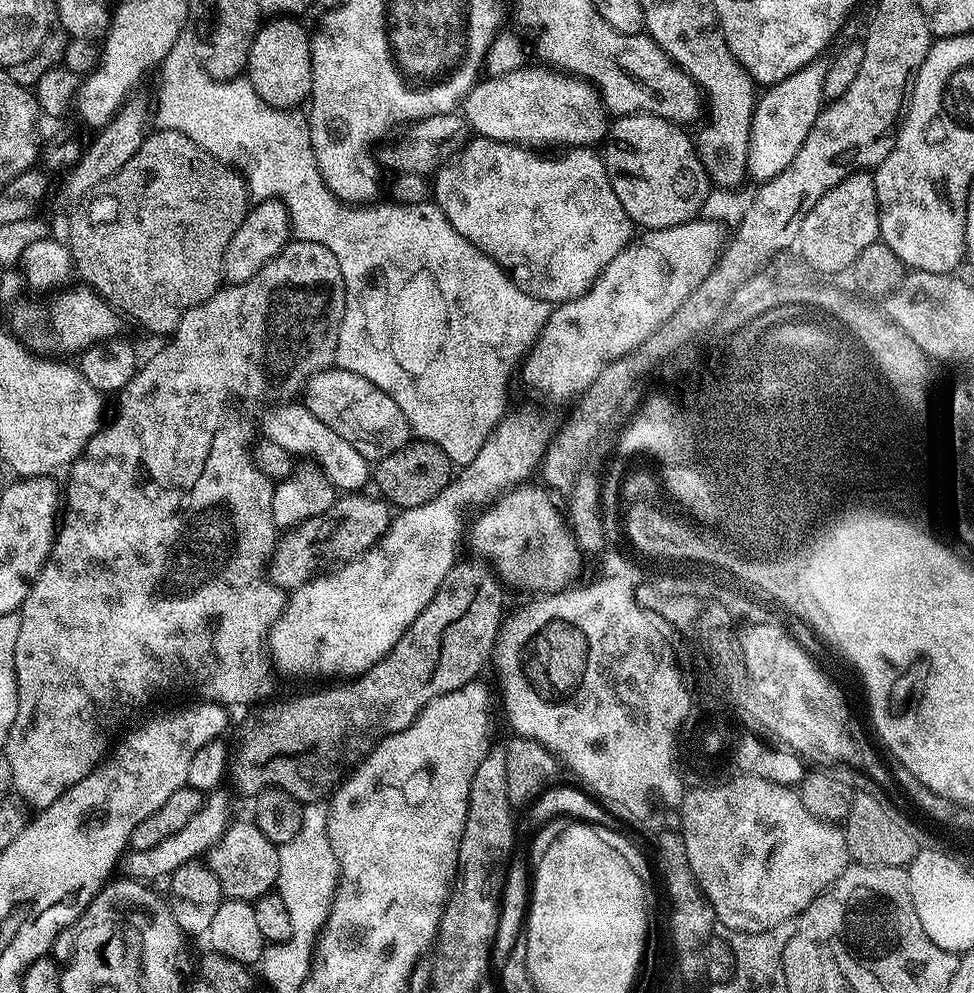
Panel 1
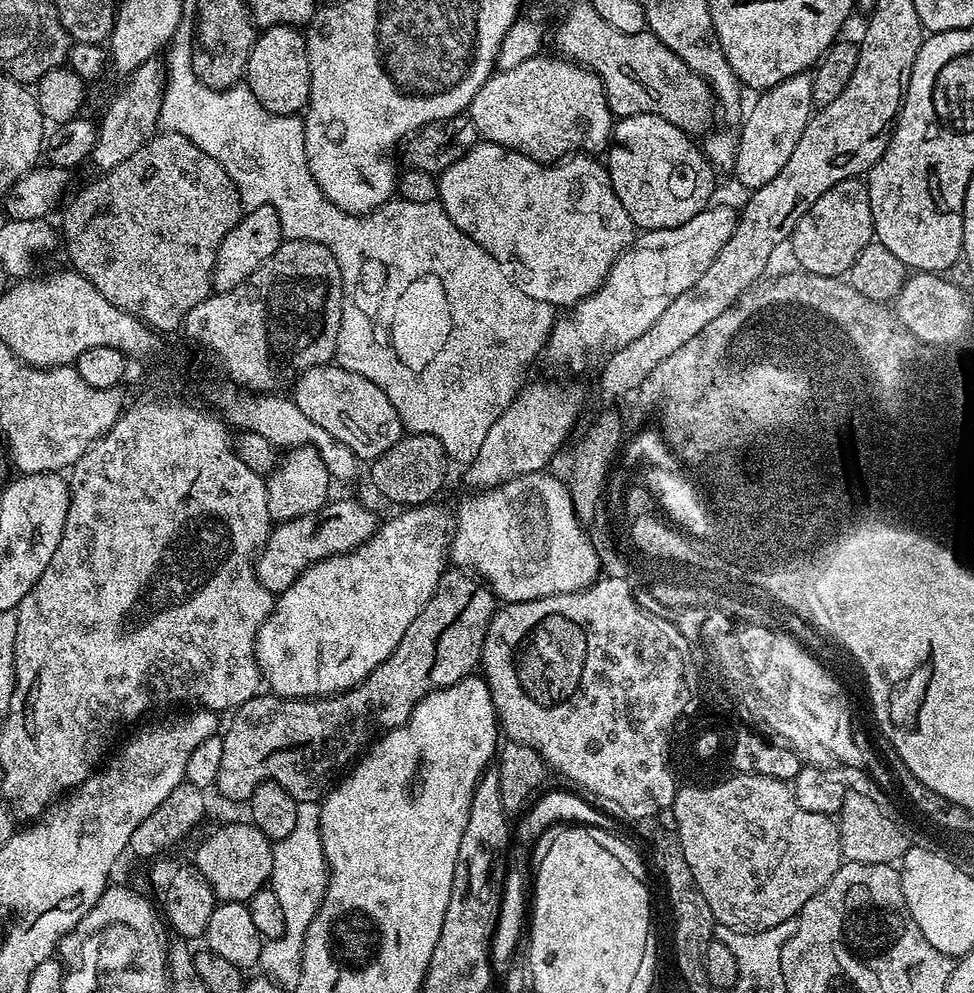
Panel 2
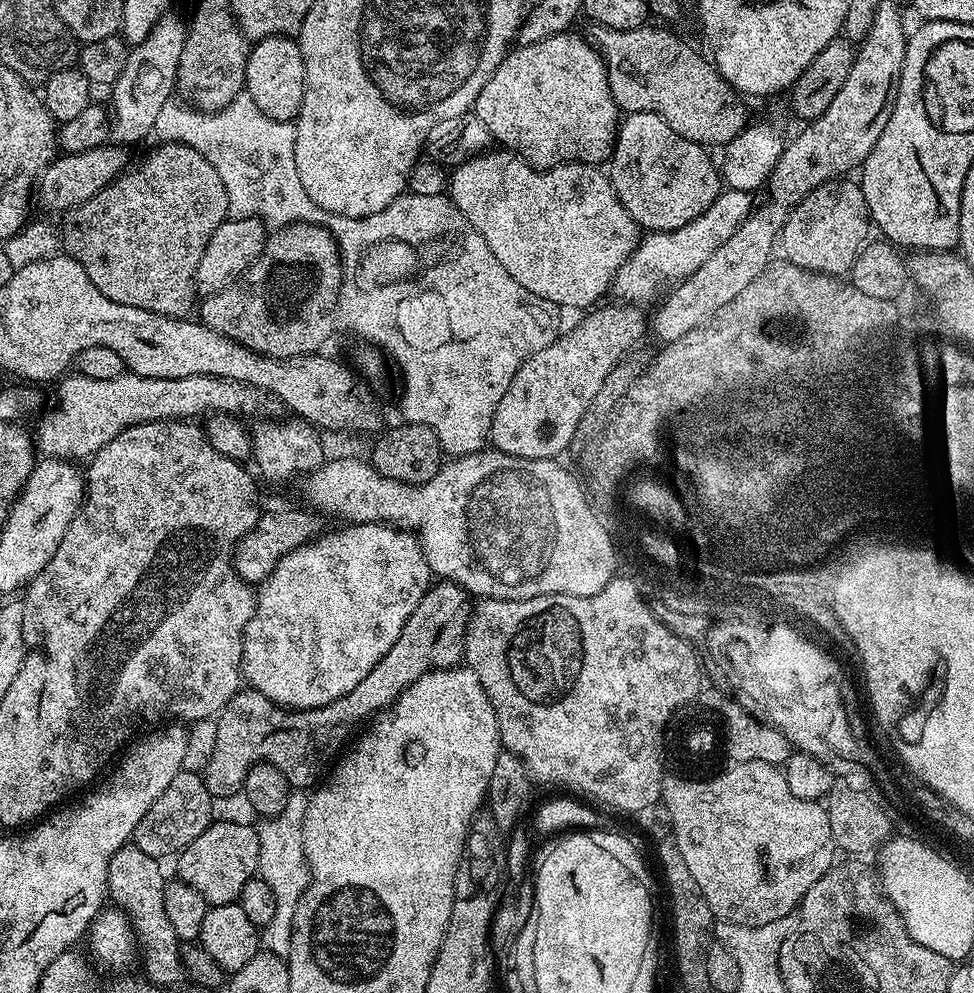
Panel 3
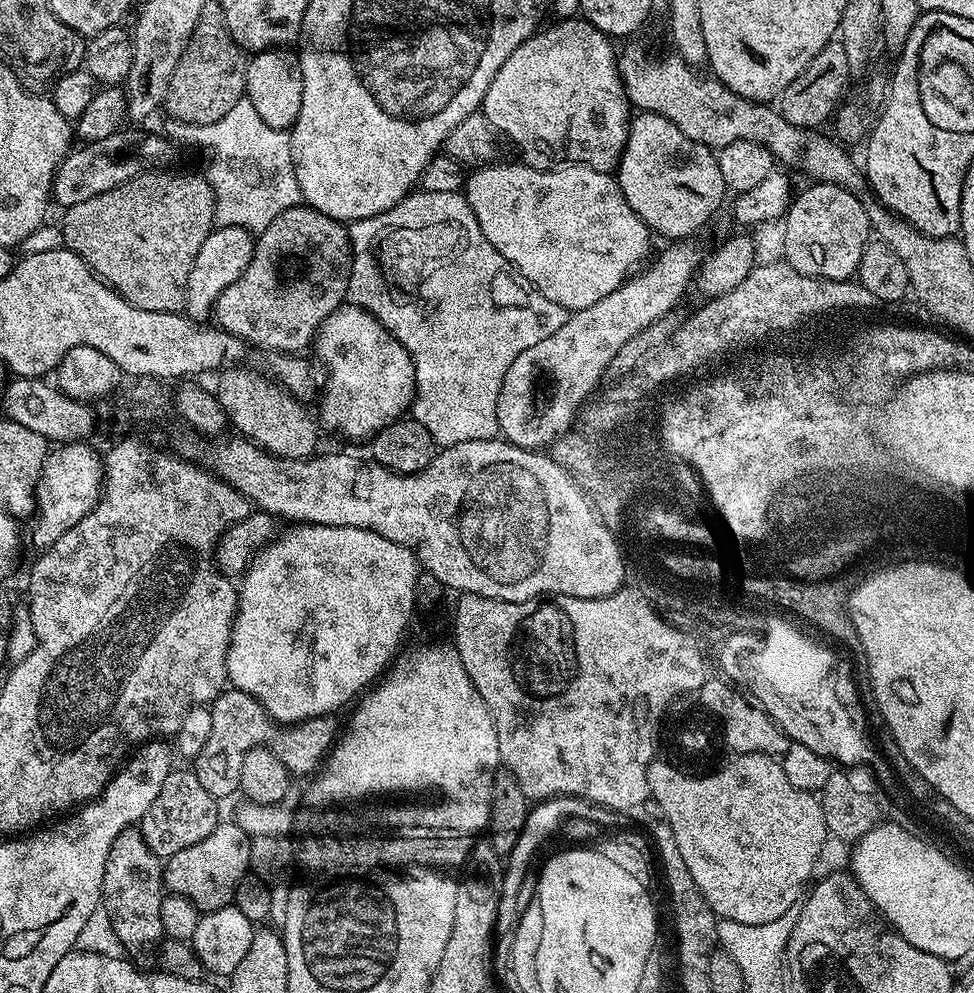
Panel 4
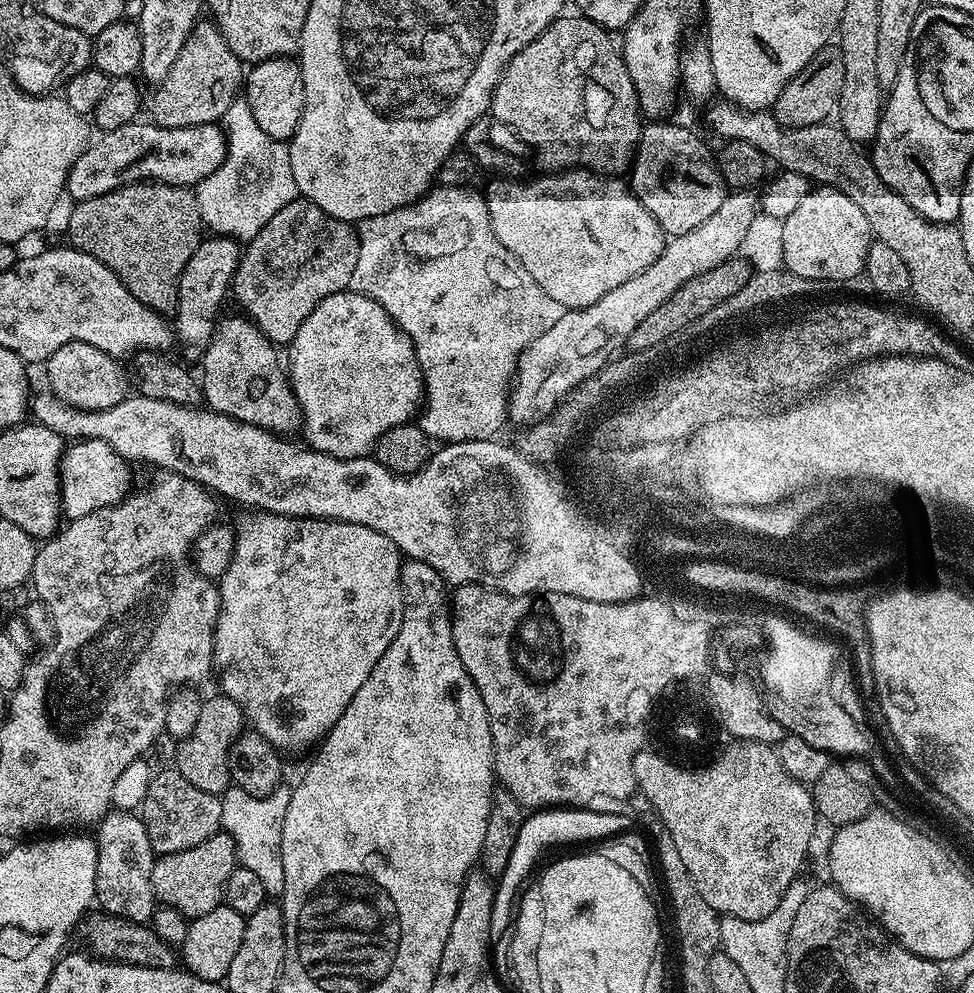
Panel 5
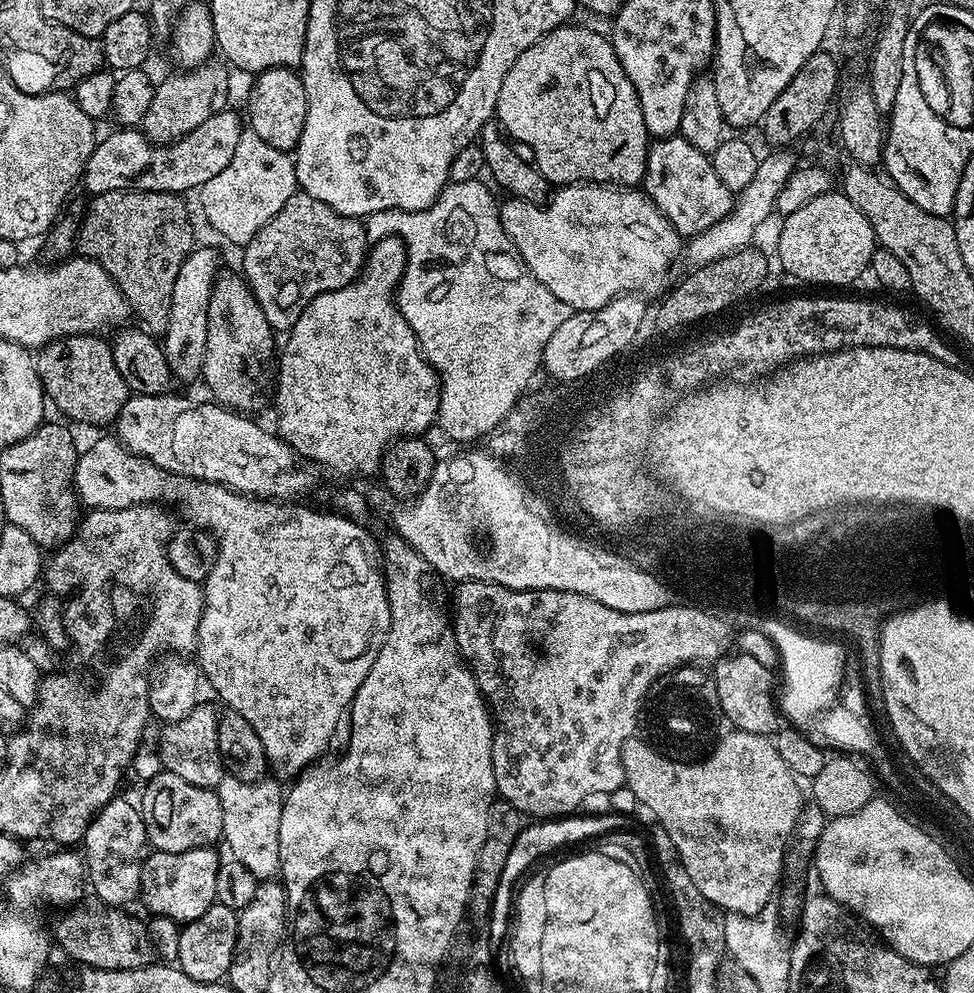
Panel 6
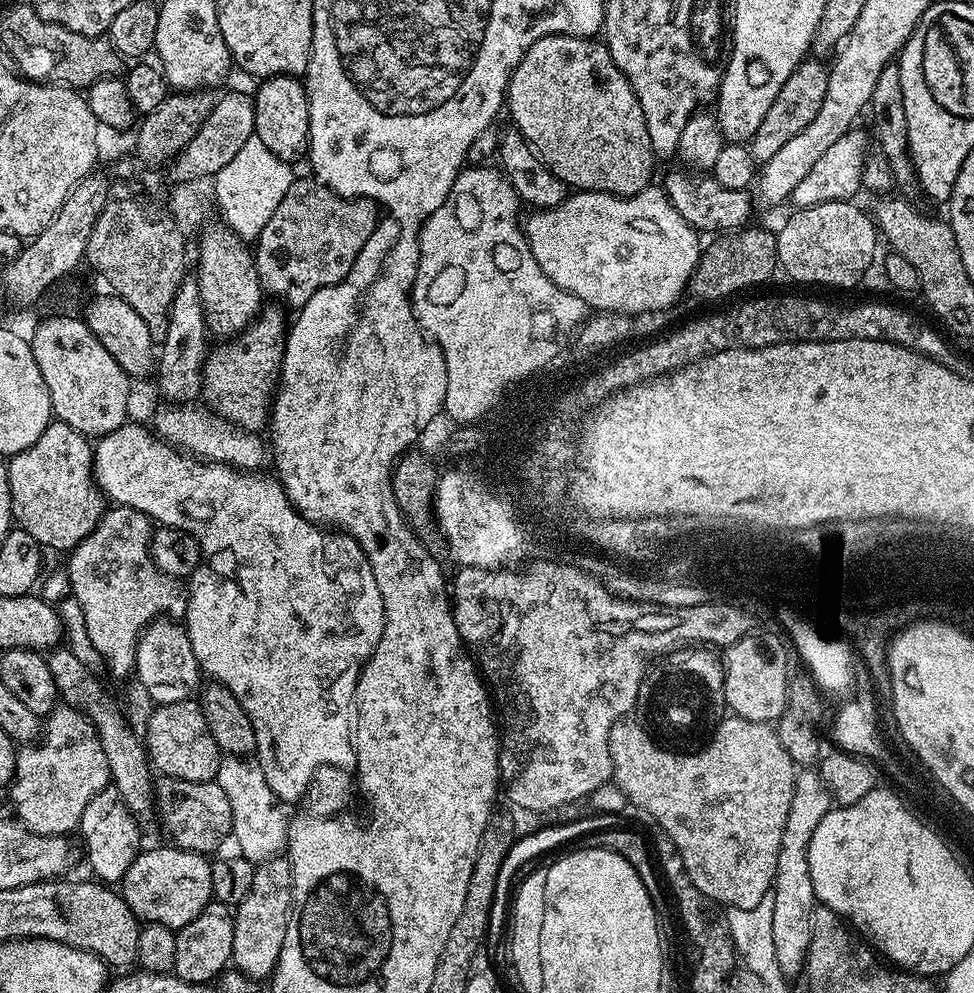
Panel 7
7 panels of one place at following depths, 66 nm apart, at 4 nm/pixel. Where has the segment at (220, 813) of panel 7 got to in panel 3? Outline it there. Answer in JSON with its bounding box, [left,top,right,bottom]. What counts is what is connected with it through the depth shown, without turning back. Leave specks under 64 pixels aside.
[132,769,214,860]

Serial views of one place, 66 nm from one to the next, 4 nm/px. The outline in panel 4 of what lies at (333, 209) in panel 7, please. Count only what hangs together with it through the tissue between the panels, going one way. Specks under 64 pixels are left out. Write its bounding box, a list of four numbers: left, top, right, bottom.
[214,206,352,354]

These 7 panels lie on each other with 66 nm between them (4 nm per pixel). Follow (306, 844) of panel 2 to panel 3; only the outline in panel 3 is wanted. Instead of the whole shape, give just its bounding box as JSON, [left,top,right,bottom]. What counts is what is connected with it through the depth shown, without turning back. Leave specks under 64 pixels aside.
[258,791,309,949]

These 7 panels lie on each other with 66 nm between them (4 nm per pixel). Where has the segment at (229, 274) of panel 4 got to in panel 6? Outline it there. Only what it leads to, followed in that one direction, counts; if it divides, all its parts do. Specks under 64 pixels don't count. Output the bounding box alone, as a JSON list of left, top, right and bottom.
[162,247,221,384]

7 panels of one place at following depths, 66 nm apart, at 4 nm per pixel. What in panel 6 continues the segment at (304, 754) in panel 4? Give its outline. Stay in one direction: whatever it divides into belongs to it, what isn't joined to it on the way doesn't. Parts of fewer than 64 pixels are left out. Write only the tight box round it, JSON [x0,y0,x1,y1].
[160,702,226,789]

